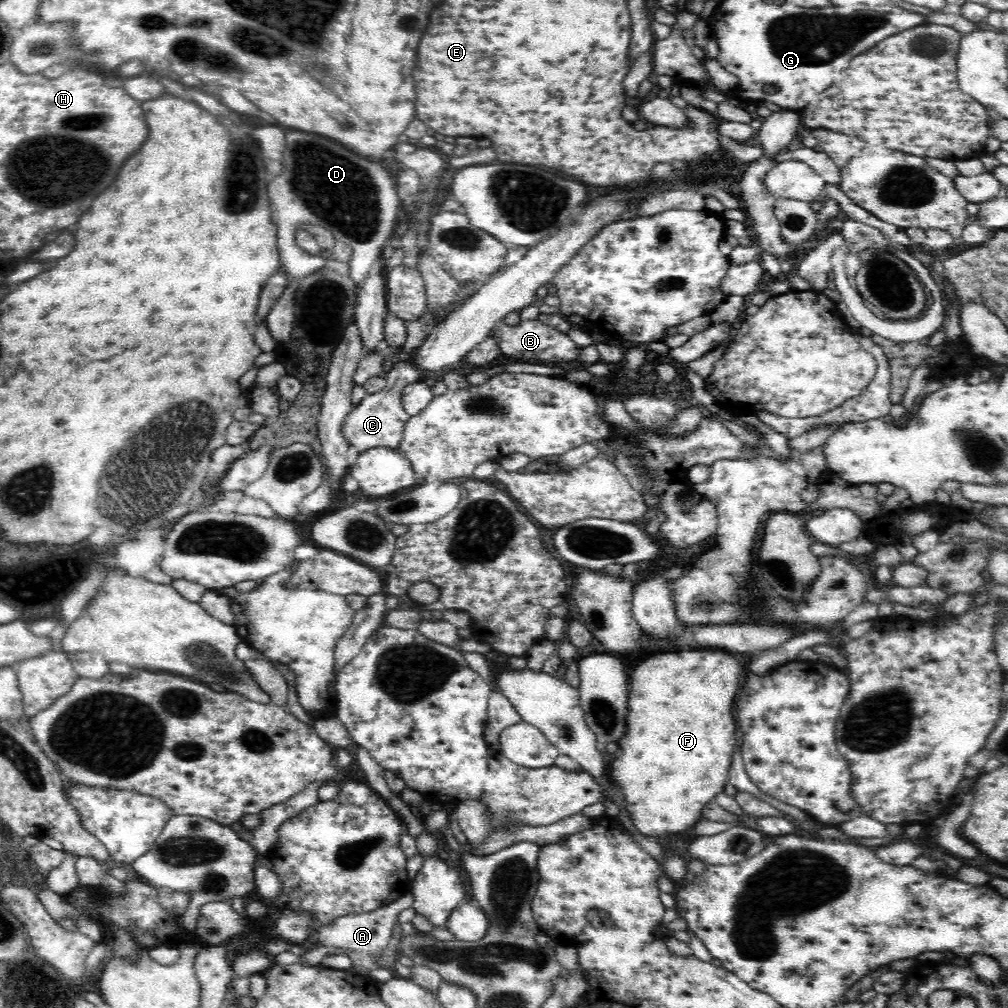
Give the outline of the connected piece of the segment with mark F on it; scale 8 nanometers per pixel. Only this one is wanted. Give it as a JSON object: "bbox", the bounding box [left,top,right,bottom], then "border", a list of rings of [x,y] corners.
{"bbox":[608,648,743,837],"border":[[[682,648],[681,650],[664,650],[662,653],[654,654],[642,660],[634,672],[629,672],[629,698],[628,707],[629,712],[626,714],[626,726],[628,726],[628,734],[624,736],[624,740],[620,742],[620,748],[624,752],[624,756],[620,756],[618,760],[614,758],[610,764],[608,764],[608,772],[610,772],[610,778],[614,782],[614,786],[624,794],[626,798],[626,808],[628,812],[632,814],[632,820],[636,824],[636,828],[640,830],[640,833],[652,834],[652,837],[662,836],[662,834],[678,834],[678,832],[684,832],[685,830],[692,830],[692,826],[700,820],[702,816],[702,810],[706,804],[700,804],[700,802],[708,802],[710,798],[714,798],[716,794],[722,794],[724,792],[724,784],[726,780],[729,780],[728,768],[730,768],[730,760],[732,760],[732,754],[734,754],[734,748],[736,748],[736,728],[737,720],[735,716],[735,705],[737,702],[736,690],[740,688],[740,678],[742,678],[743,666],[740,666],[738,662],[738,656],[735,654],[724,652],[720,649],[701,648],[691,649]]]}

